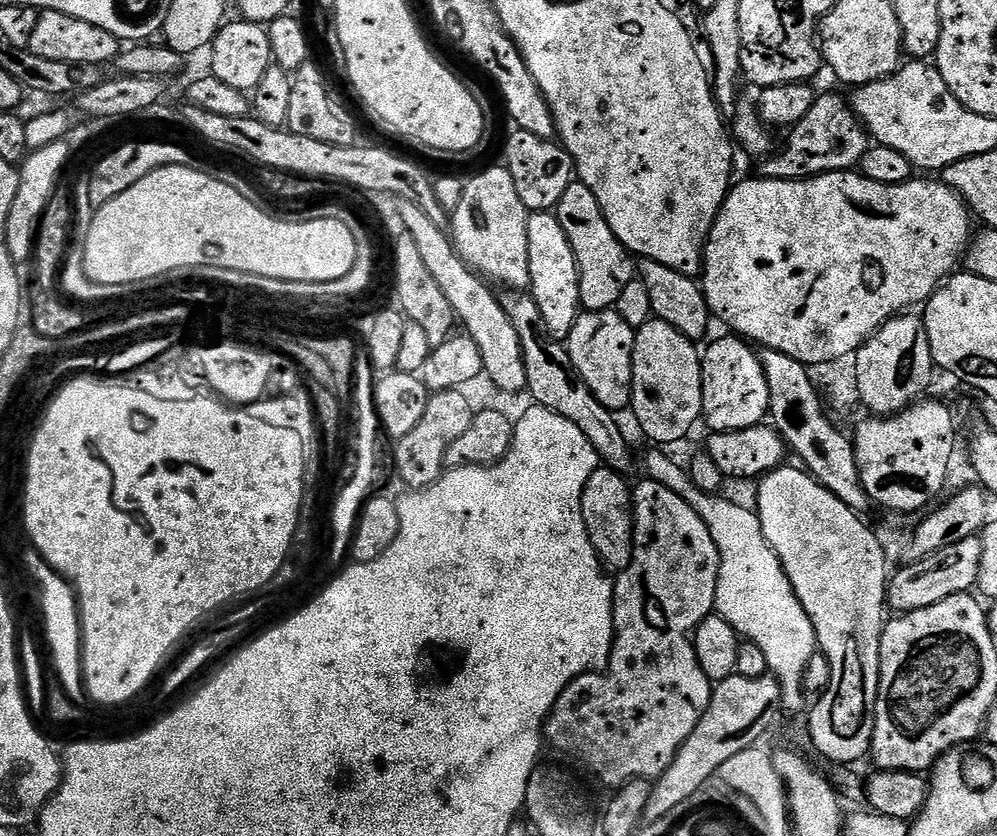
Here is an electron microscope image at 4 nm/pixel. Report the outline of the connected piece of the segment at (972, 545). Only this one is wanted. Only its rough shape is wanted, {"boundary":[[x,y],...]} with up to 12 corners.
{"boundary":[[975,535],[891,573],[887,607],[903,614],[971,593]]}

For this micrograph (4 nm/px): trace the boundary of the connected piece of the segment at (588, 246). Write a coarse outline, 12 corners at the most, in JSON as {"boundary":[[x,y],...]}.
{"boundary":[[566,186],[554,209],[585,312],[615,309],[633,257],[594,194]]}

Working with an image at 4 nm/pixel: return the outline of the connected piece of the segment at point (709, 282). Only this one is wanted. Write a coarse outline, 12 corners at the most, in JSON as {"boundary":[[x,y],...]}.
{"boundary":[[942,182],[731,185],[702,245],[729,333],[856,353],[957,271]]}

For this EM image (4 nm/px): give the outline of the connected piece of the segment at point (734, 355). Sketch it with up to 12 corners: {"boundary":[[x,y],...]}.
{"boundary":[[732,334],[703,349],[702,420],[755,428],[769,391],[757,353]]}

